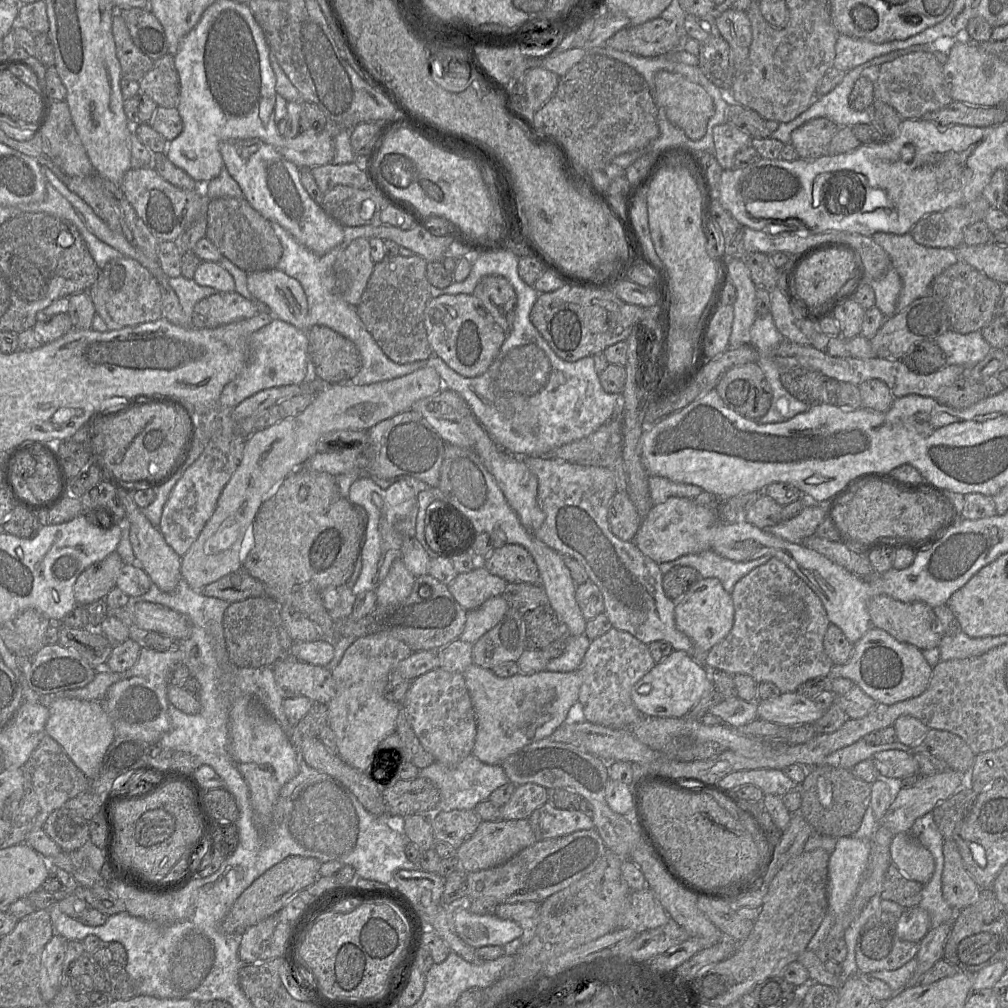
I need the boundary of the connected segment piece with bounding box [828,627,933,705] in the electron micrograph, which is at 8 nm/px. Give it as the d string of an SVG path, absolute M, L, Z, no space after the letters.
M871 627L854 644L851 658L846 664L834 665L828 679L848 678L859 686L877 704L893 705L918 697L926 691L932 677L933 667L929 665L922 650L908 643L897 641L886 631Z

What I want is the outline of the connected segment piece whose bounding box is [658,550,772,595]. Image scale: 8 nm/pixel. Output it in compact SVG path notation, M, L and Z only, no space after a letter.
M712 550L697 554L687 554L673 561L658 564L665 574L676 566L688 566L696 569L702 578L717 578L731 595L735 584L755 569L768 562L772 555L764 555L751 561L736 562L718 555Z

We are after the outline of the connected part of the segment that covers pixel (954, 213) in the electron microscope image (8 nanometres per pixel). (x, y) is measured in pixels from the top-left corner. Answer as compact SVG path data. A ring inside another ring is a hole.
M979 196L968 203L924 215L909 233L923 246L956 248L963 244L964 229L983 220L990 208L989 202Z

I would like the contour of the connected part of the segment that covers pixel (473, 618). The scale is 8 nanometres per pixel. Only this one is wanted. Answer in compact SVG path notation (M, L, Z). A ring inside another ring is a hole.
M496 596L478 608L468 611L464 629L458 639L474 644L498 624L509 608L510 606L501 596Z

